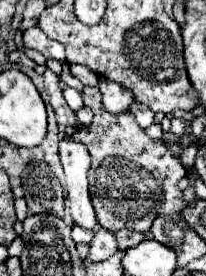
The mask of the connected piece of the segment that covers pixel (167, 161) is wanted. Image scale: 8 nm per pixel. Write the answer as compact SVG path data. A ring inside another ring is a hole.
M85 87L83 99L85 105L95 113L93 123L83 131L71 133L71 137L81 141L91 153L89 193L97 223L109 231L133 229L149 233L149 227L157 215L183 211L185 201L177 183L181 177L185 177L185 169L181 161L169 153L165 143L147 137L145 131L137 125L133 113L123 111L113 115L105 111L97 87Z

